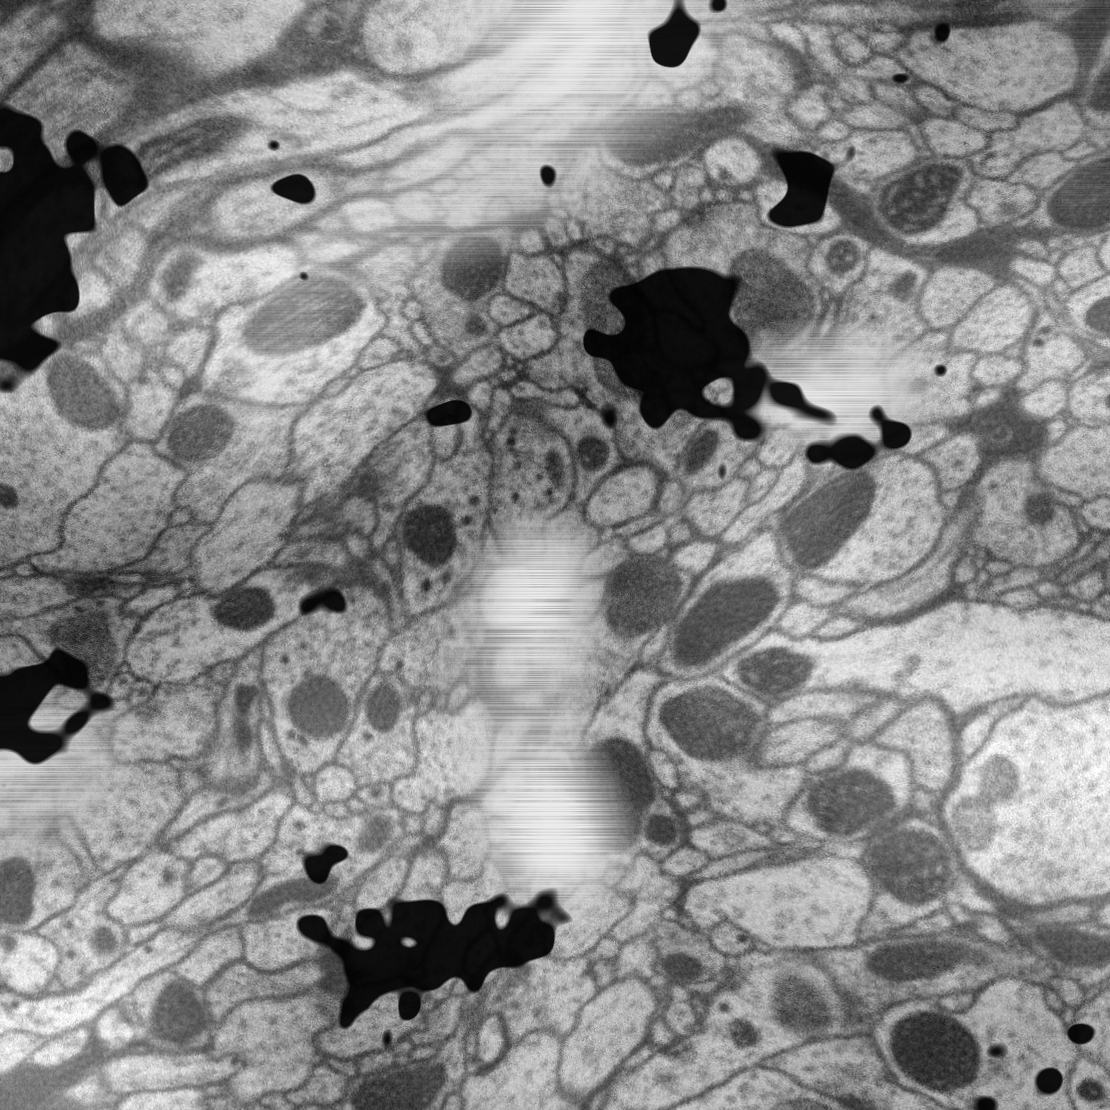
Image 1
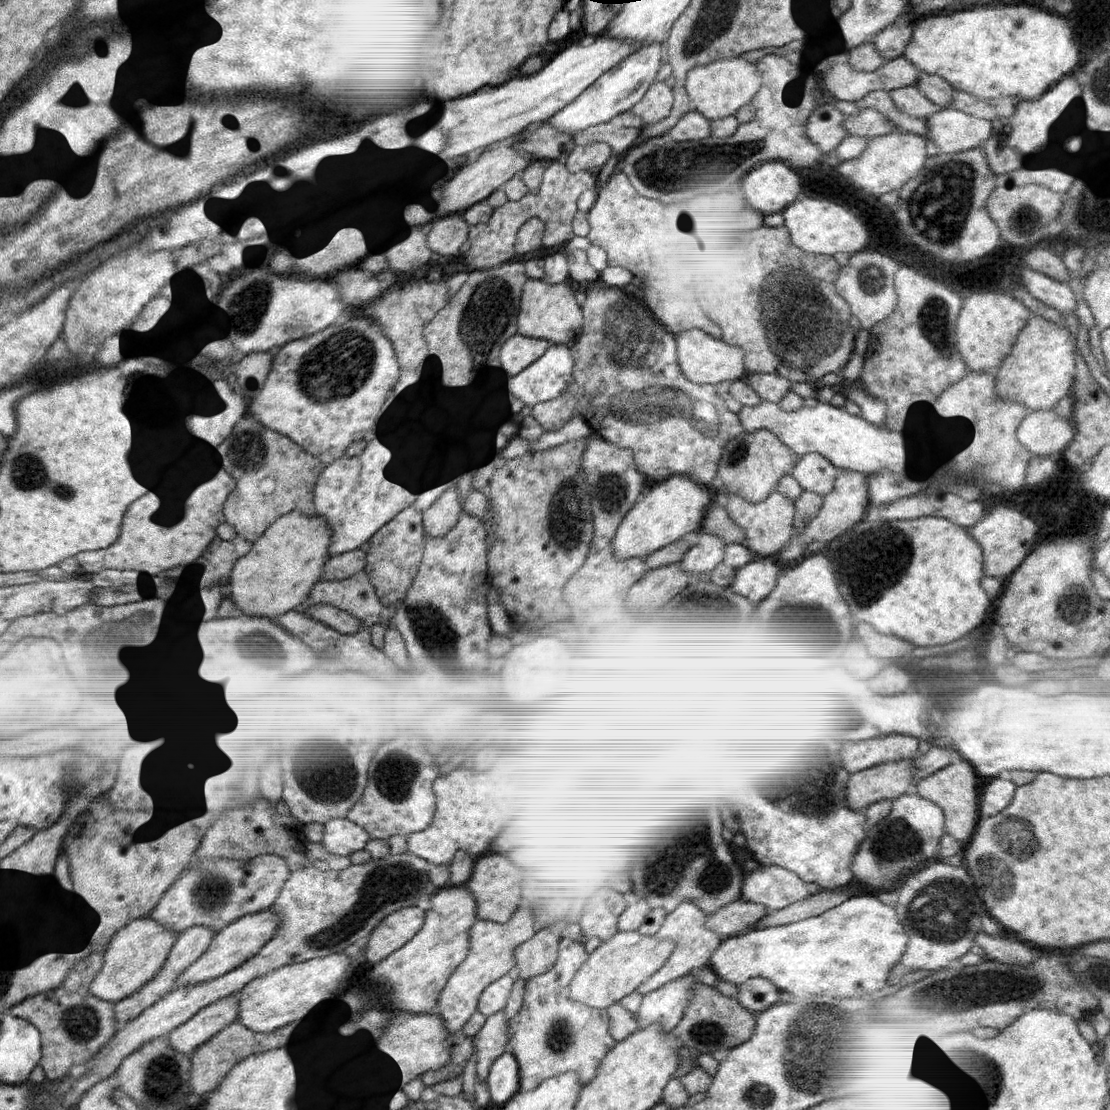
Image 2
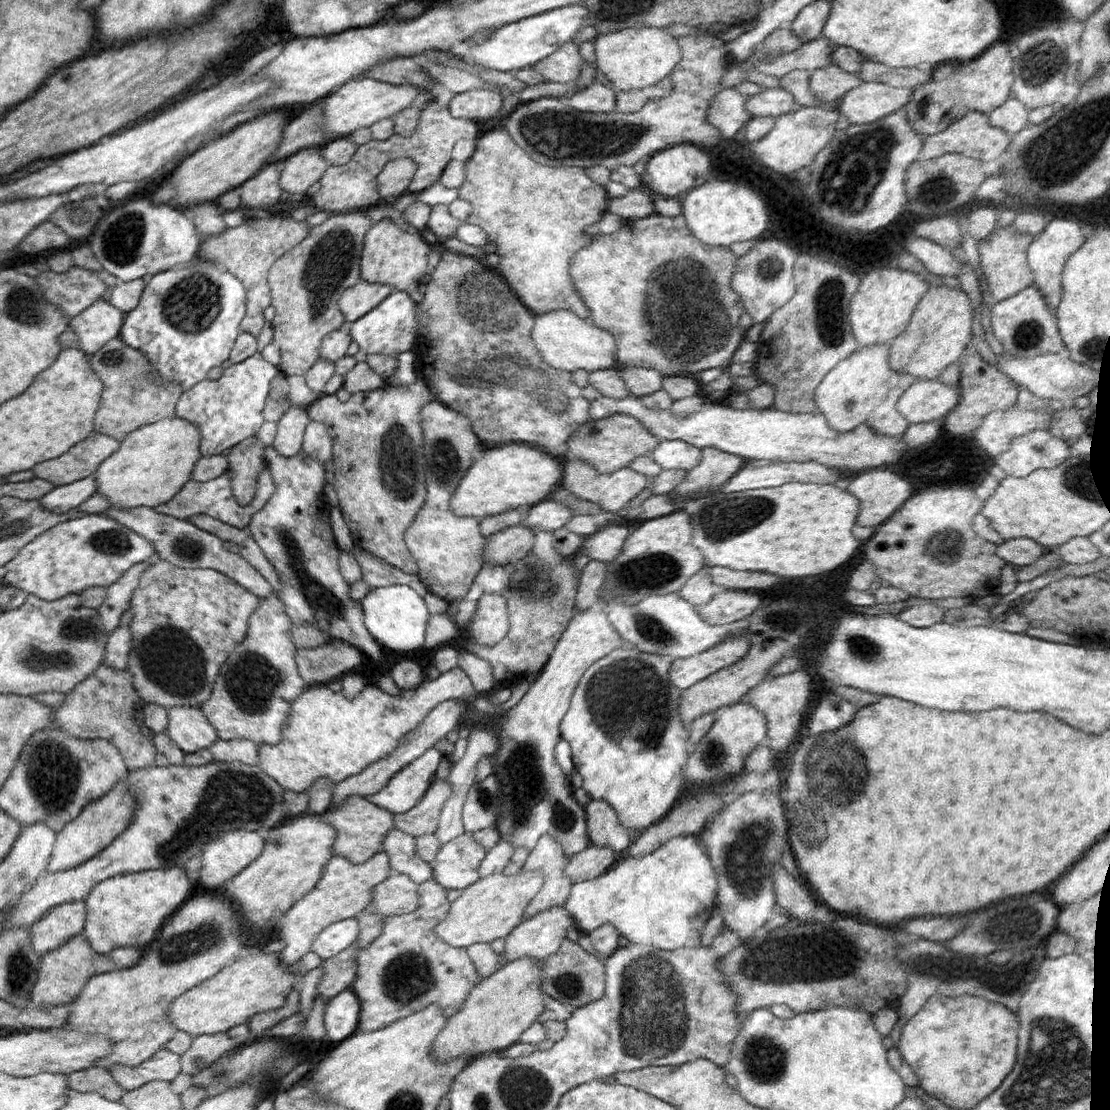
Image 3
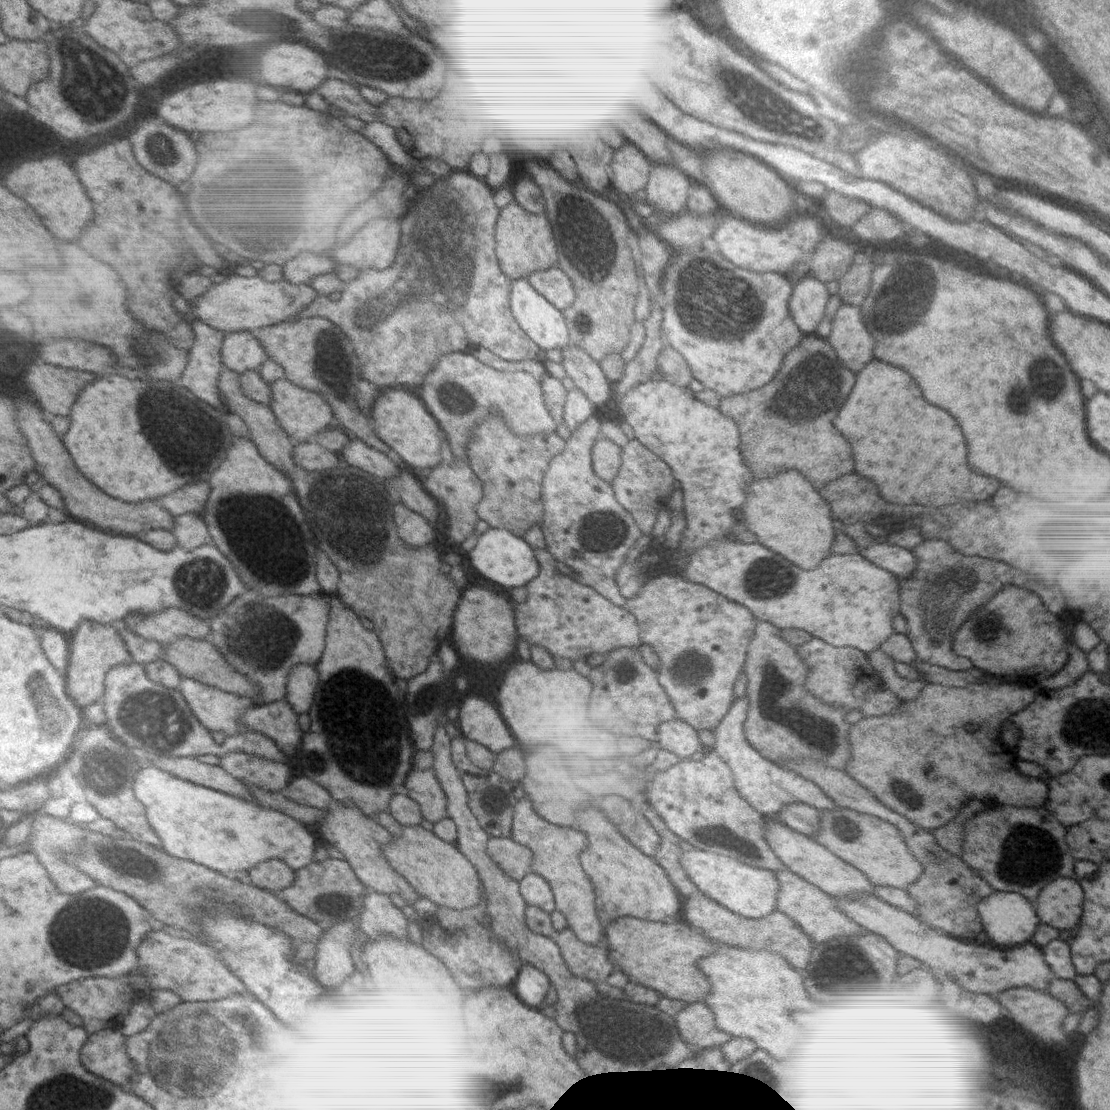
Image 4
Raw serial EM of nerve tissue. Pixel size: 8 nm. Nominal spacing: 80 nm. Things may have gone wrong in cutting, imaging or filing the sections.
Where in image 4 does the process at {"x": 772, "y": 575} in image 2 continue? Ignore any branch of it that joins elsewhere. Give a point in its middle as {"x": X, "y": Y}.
{"x": 311, "y": 456}

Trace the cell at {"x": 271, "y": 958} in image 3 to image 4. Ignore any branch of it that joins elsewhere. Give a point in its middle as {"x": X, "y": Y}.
{"x": 663, "y": 955}

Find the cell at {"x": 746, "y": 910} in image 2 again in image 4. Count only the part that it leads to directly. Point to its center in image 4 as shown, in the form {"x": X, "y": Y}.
{"x": 302, "y": 791}

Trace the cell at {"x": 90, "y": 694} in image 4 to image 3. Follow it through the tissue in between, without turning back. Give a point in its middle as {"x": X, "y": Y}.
{"x": 782, "y": 697}

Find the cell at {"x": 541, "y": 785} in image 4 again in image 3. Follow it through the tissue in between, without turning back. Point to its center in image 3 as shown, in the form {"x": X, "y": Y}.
{"x": 363, "y": 825}

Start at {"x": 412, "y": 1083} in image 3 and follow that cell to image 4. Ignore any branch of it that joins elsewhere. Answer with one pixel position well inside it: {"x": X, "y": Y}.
{"x": 510, "y": 1056}

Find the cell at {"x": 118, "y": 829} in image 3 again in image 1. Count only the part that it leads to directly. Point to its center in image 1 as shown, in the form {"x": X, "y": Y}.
{"x": 198, "y": 910}

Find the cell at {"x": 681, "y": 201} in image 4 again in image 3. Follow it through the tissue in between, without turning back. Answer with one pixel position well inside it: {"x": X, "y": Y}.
{"x": 261, "y": 190}

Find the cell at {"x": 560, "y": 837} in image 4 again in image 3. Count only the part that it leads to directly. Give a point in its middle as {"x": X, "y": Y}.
{"x": 348, "y": 887}

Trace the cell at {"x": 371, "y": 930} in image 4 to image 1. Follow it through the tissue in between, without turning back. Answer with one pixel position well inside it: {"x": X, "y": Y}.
{"x": 637, "y": 957}

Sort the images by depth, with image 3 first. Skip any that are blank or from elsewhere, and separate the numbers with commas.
3, 2, 1, 4

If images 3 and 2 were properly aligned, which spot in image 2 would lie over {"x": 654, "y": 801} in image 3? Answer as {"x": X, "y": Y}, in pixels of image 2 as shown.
{"x": 831, "y": 868}

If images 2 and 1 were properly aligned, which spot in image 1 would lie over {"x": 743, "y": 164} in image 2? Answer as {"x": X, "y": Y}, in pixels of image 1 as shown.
{"x": 706, "y": 134}

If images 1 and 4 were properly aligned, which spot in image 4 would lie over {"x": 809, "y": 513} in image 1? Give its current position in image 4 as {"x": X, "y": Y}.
{"x": 198, "y": 417}

